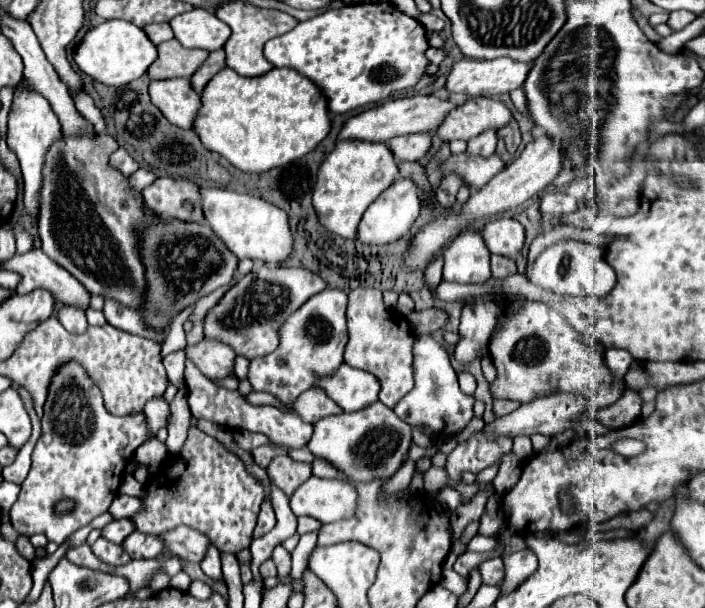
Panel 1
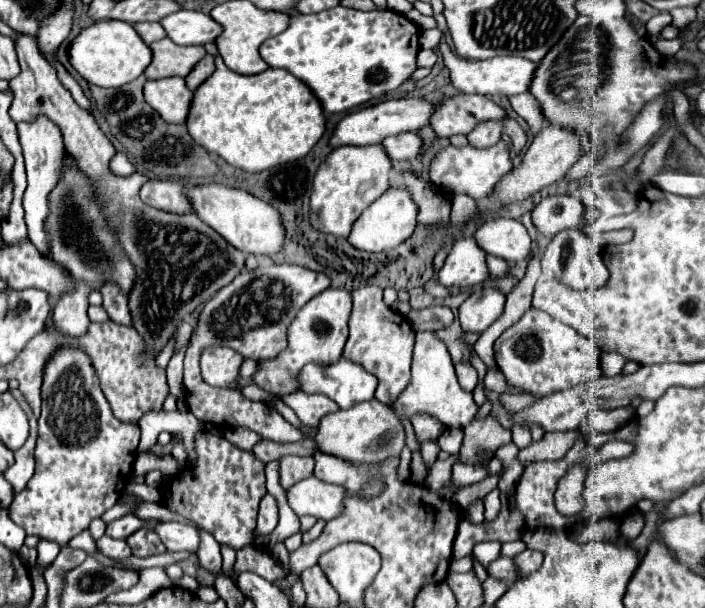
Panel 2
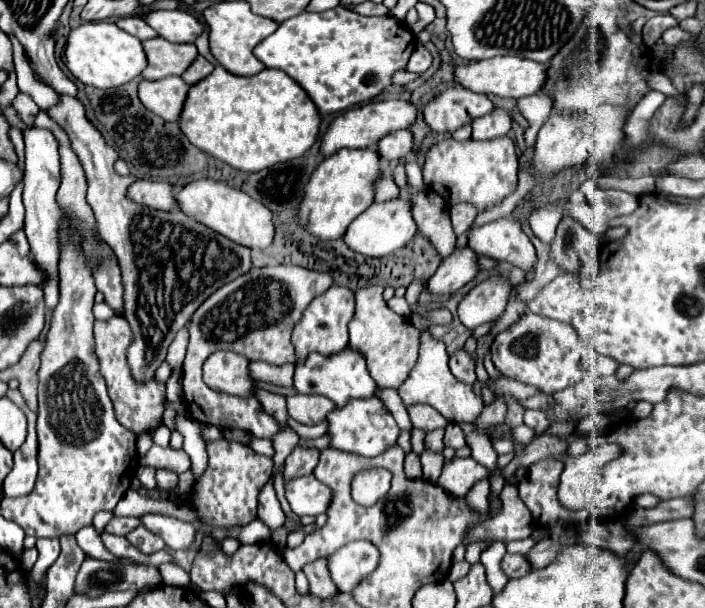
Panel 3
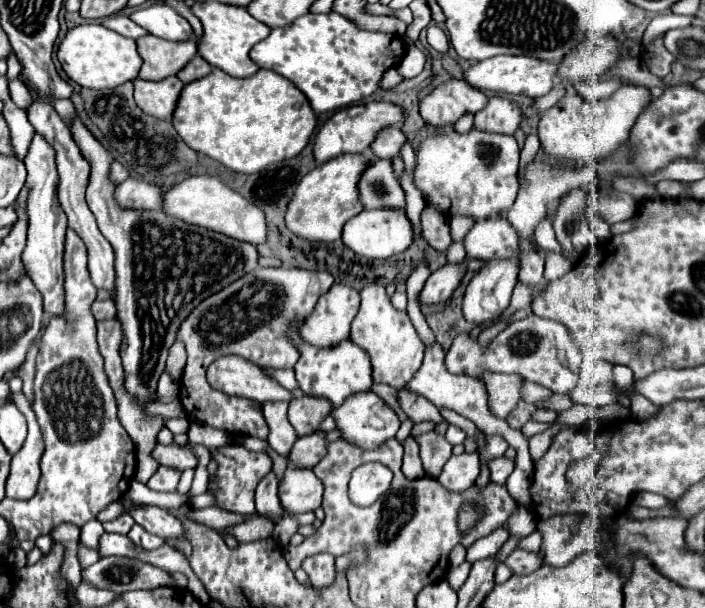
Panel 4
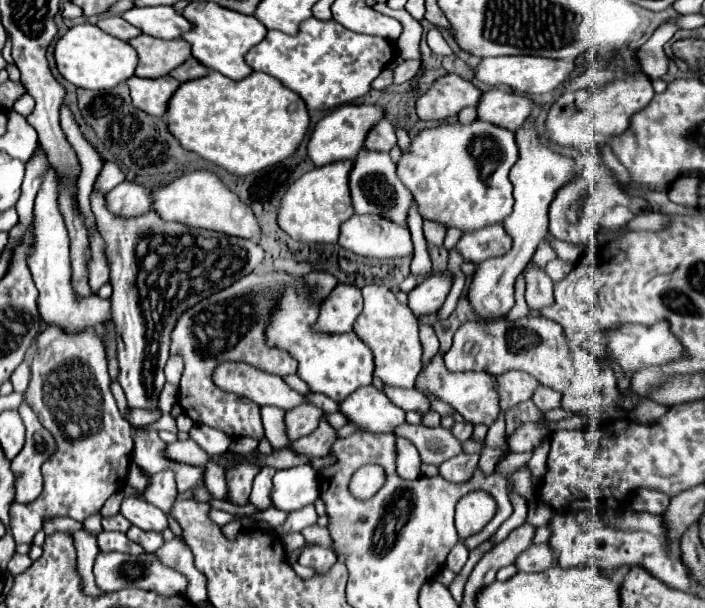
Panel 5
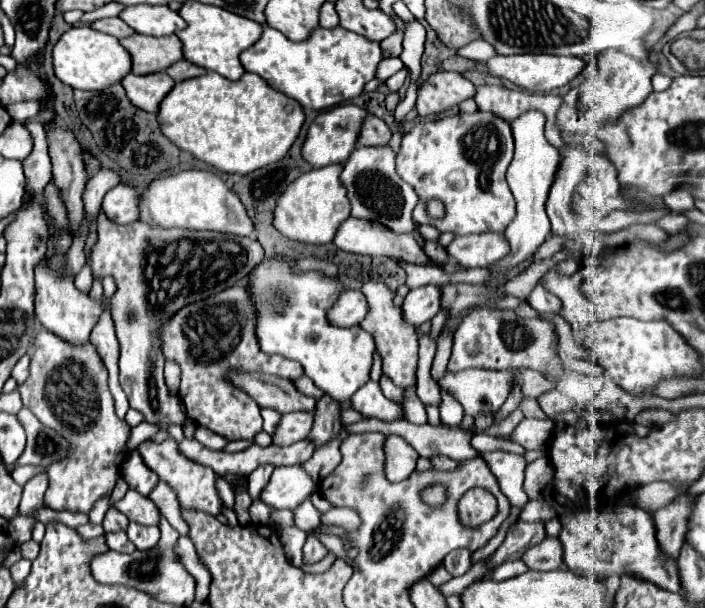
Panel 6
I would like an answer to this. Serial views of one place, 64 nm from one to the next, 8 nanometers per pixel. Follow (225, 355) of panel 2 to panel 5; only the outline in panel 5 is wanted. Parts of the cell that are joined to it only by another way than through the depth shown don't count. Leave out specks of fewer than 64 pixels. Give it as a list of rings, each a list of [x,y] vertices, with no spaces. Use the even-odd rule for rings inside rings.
[[[246,362],[218,364],[212,374],[212,382],[224,392],[248,398],[258,406],[278,406],[288,410],[296,404],[308,402],[302,394],[294,392],[280,376],[262,372]]]

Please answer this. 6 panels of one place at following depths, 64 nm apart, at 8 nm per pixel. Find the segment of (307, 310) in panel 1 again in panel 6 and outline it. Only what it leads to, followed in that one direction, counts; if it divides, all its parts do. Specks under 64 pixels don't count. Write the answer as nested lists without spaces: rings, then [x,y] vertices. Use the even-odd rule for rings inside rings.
[[[344,288],[340,292],[338,300],[334,302],[334,306],[326,312],[326,316],[328,316],[330,324],[340,326],[340,328],[350,328],[362,320],[364,312],[368,312],[364,294],[360,290]]]

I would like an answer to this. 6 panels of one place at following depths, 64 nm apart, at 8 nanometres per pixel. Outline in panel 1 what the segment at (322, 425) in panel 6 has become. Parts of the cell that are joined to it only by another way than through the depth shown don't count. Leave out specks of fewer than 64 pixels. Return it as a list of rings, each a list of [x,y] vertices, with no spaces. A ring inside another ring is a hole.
[[[276,456],[268,466],[266,472],[276,488],[280,488],[288,498],[294,494],[294,490],[306,482],[312,476],[310,464],[300,464],[290,460],[288,456]]]

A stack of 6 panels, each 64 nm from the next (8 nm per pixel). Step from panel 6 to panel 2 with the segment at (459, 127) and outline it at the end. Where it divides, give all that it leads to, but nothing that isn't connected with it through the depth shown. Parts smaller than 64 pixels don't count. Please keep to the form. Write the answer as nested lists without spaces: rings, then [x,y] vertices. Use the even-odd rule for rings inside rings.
[[[500,140],[498,144],[494,144],[492,148],[486,148],[486,150],[476,150],[472,146],[464,146],[464,148],[448,146],[432,160],[430,178],[446,194],[450,194],[450,192],[452,194],[468,194],[474,200],[480,200],[480,198],[486,198],[488,192],[492,192],[494,184],[510,170],[512,170],[512,162],[510,162],[508,146]]]

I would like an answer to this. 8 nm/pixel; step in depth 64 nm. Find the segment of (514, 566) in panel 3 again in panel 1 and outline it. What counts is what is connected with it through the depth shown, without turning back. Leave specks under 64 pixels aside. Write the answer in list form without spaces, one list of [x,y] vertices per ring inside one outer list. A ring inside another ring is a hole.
[[[490,558],[490,560],[482,562],[482,564],[478,564],[478,572],[482,576],[482,584],[498,586],[500,580],[502,580],[502,574],[504,574],[502,558]]]

